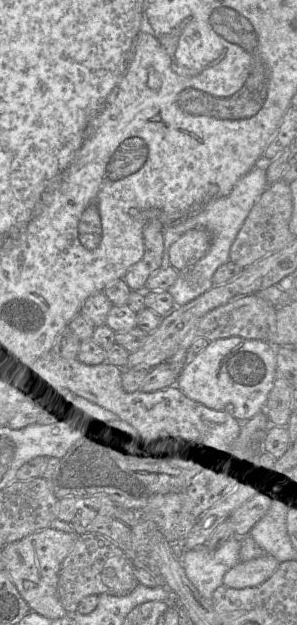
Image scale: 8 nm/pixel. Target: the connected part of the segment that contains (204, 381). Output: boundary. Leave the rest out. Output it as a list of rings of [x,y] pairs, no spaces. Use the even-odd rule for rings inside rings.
[[[232,336],[210,341],[202,352],[191,355],[175,386],[187,398],[245,422],[263,411],[275,377],[274,346],[265,340]]]

